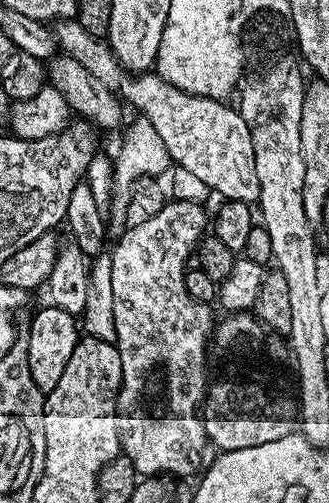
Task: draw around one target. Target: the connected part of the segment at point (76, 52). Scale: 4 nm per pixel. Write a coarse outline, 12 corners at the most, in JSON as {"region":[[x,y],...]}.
{"region":[[76,17],[52,32],[224,201],[257,202],[250,129],[222,99],[127,72]]}

